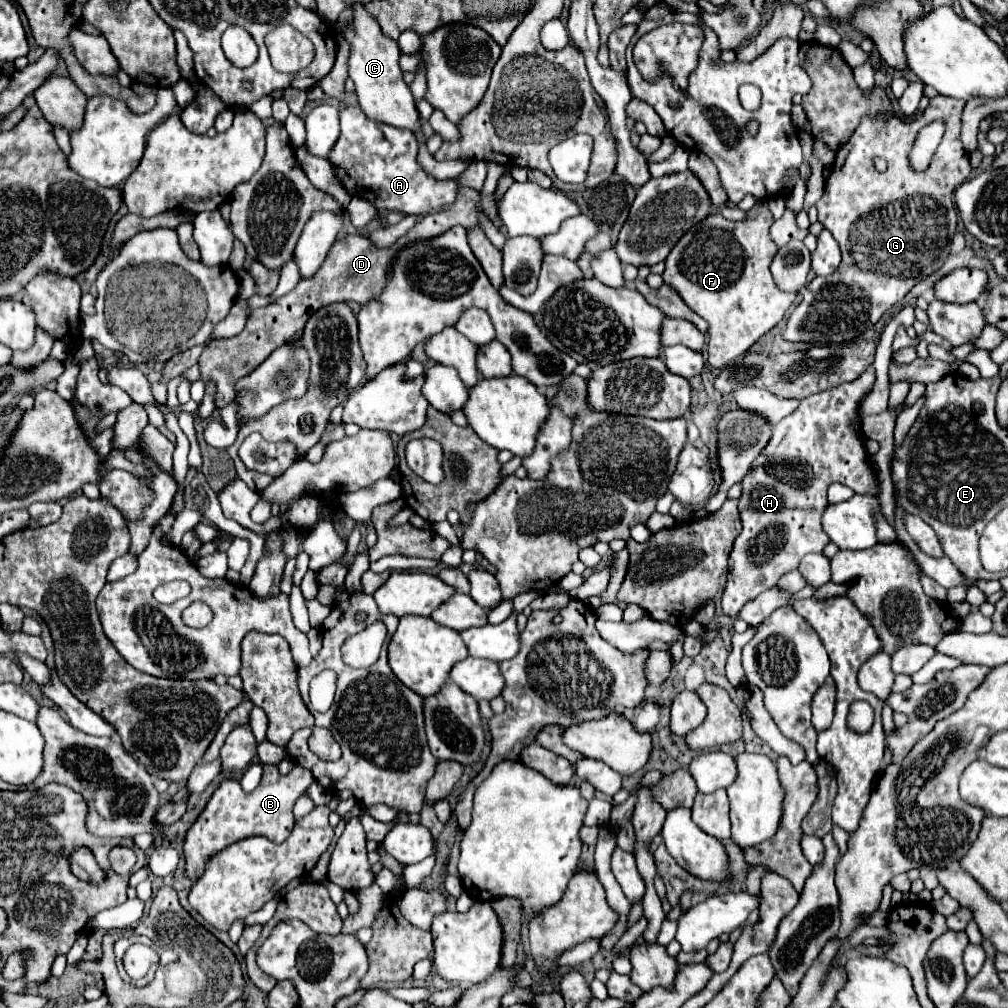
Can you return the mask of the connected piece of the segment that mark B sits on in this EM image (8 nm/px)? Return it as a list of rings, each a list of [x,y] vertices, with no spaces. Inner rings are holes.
[[[264,765],[262,781],[252,793],[244,793],[240,781],[224,779],[210,797],[210,801],[206,803],[206,809],[198,815],[198,819],[192,823],[192,827],[184,837],[184,847],[182,847],[186,857],[184,875],[192,881],[200,879],[212,855],[248,837],[266,837],[274,843],[284,843],[290,831],[294,829],[292,807],[312,781],[314,781],[312,773],[298,765],[294,765],[294,769],[286,777],[278,773],[276,765]]]

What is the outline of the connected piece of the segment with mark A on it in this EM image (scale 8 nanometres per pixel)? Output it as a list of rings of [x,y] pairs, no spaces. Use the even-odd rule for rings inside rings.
[[[348,105],[340,111],[340,137],[328,153],[332,165],[334,181],[346,189],[348,195],[356,193],[368,199],[378,211],[400,211],[404,215],[416,213],[426,215],[430,211],[440,211],[456,199],[458,185],[468,185],[476,191],[482,189],[486,179],[486,163],[474,161],[458,177],[450,181],[438,181],[428,175],[416,161],[418,141],[408,129],[394,129],[390,125],[376,123],[364,115],[360,107]]]

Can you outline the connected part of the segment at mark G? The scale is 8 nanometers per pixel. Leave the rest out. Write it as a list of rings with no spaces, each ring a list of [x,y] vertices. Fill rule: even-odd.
[[[938,95],[938,107],[928,105],[924,115],[920,119],[902,123],[896,117],[884,119],[880,115],[876,117],[864,117],[850,137],[850,141],[836,153],[836,161],[832,163],[830,177],[824,185],[824,195],[816,203],[818,209],[818,221],[834,235],[834,239],[840,243],[842,249],[842,263],[840,267],[828,275],[828,277],[814,277],[804,293],[802,301],[796,305],[796,309],[790,313],[784,339],[786,341],[808,341],[814,345],[832,345],[832,343],[848,343],[860,337],[864,331],[874,327],[880,317],[894,307],[898,301],[904,299],[904,295],[922,279],[926,279],[930,273],[942,267],[942,263],[948,257],[948,245],[956,231],[956,209],[952,195],[958,185],[962,185],[972,175],[970,159],[962,147],[960,141],[960,129],[962,129],[962,111],[966,101],[958,99],[946,99]],[[942,121],[946,123],[946,133],[942,137],[942,143],[938,145],[938,151],[934,153],[930,165],[926,171],[914,171],[908,159],[910,149],[914,147],[914,141],[926,125]],[[874,157],[882,157],[888,163],[888,169],[884,173],[874,169]]]

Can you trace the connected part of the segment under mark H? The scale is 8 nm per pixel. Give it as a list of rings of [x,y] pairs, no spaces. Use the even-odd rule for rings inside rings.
[[[874,369],[864,371],[856,381],[838,385],[834,389],[820,391],[816,395],[810,395],[800,401],[800,407],[784,417],[776,427],[768,441],[768,445],[762,449],[762,453],[752,463],[752,469],[742,479],[742,497],[738,503],[740,519],[742,519],[742,531],[736,537],[734,549],[730,553],[728,561],[728,583],[722,593],[722,613],[726,617],[736,619],[740,609],[760,595],[762,591],[776,587],[780,577],[792,569],[798,569],[800,561],[808,553],[822,553],[822,549],[828,545],[830,537],[822,529],[822,513],[828,507],[826,491],[832,483],[848,485],[854,493],[862,495],[876,495],[880,493],[880,479],[878,471],[874,469],[874,463],[864,447],[862,431],[854,429],[852,423],[858,415],[858,407],[866,391],[874,385]]]

